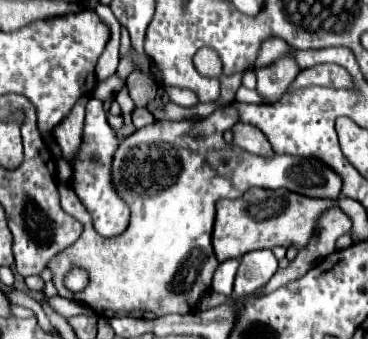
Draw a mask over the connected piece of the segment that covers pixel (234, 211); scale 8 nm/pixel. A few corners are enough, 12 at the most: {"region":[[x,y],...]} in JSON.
{"region":[[250,189],[218,201],[216,259],[304,249],[338,199]]}

